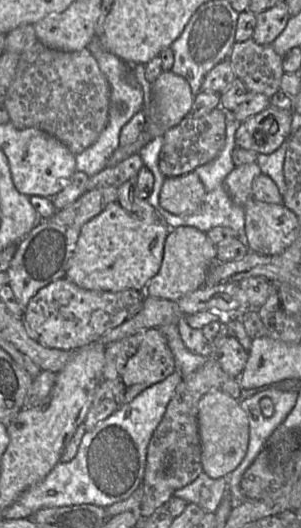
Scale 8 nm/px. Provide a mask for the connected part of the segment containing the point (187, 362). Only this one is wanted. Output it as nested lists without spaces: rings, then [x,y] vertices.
[[[178,323],[163,325],[159,329],[166,338],[174,356],[176,368],[178,368],[183,377],[189,376],[204,365],[208,356],[195,354],[187,349],[180,336]]]

